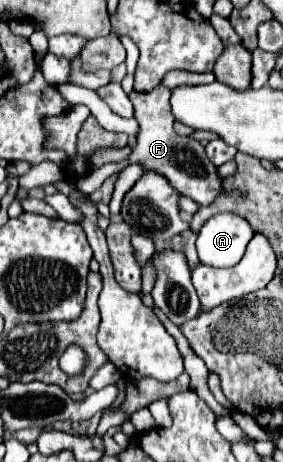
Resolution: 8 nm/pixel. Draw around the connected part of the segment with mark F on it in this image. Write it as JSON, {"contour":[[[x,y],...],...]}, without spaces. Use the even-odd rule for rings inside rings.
{"contour":[[[164,85],[156,87],[150,93],[132,91],[128,95],[132,105],[134,105],[134,119],[140,125],[140,131],[136,135],[136,145],[132,147],[132,153],[128,155],[126,161],[102,165],[100,169],[90,171],[90,175],[84,175],[82,179],[78,179],[78,189],[82,193],[90,195],[92,191],[96,191],[102,185],[104,179],[108,179],[110,175],[118,175],[130,163],[140,163],[144,167],[144,171],[158,171],[162,177],[168,179],[168,183],[178,191],[178,195],[190,197],[198,205],[210,205],[222,193],[222,179],[218,179],[218,175],[214,171],[216,167],[208,161],[200,141],[174,133],[172,127],[174,127],[176,119],[170,111],[170,95],[172,95],[172,89],[168,89]],[[206,169],[210,171],[212,177],[196,177],[196,173],[206,173]]]}

